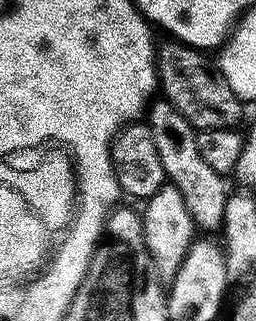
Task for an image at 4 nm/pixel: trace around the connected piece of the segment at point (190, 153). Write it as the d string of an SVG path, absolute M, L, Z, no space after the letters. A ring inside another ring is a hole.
M166 101L150 102L147 108L147 124L150 136L154 141L159 160L163 163L166 180L179 193L183 193L183 205L187 205L187 213L191 213L194 228L205 233L217 233L221 230L223 209L229 200L231 187L228 187L226 176L215 173L210 169L199 154L197 131L187 119ZM149 115L149 118L148 118Z

